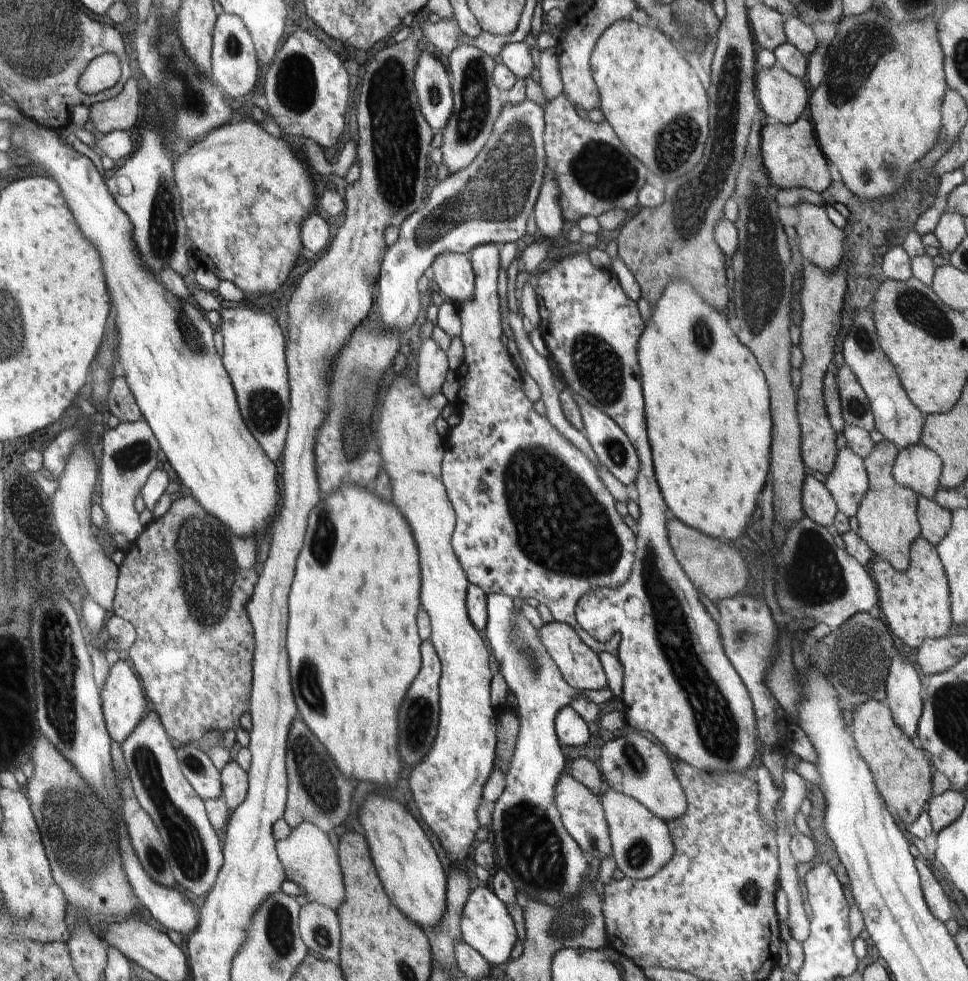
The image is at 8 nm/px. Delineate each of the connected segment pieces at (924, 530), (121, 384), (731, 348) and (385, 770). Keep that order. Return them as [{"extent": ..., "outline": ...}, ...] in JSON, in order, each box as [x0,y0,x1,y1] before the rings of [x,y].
[{"extent":[917,494,951,546],"outline":[[[917,494],[917,522],[921,538],[937,546],[939,540],[945,538],[947,530],[951,528],[951,514],[939,508],[933,500],[927,500],[925,496]]]},{"extent":[105,376,143,424],"outline":[[[123,376],[121,378],[113,378],[111,388],[107,392],[107,402],[105,404],[107,404],[109,416],[115,416],[119,420],[119,424],[143,420]]]},{"extent":[637,280,773,542],"outline":[[[671,280],[645,324],[637,342],[637,364],[641,372],[641,394],[645,406],[647,442],[651,448],[653,476],[661,498],[687,528],[721,542],[735,542],[745,530],[769,470],[769,448],[773,424],[769,414],[769,388],[753,354],[729,330],[725,318],[701,302],[691,284]]]},{"extent":[287,484,421,788],"outline":[[[341,484],[337,492],[331,492],[323,496],[315,504],[315,508],[307,516],[307,528],[303,536],[303,548],[295,562],[295,574],[289,590],[289,620],[287,620],[287,656],[289,656],[289,676],[291,676],[291,694],[295,708],[299,712],[299,718],[307,726],[307,730],[325,746],[327,754],[333,758],[335,766],[345,778],[357,778],[375,782],[381,788],[393,786],[399,776],[399,758],[397,758],[397,708],[405,696],[405,690],[409,688],[411,680],[419,674],[421,668],[421,652],[419,652],[419,636],[415,630],[415,612],[419,606],[419,594],[421,594],[421,576],[419,576],[419,558],[417,548],[411,536],[409,526],[405,524],[403,516],[397,512],[395,504],[379,500],[371,490],[363,490],[355,484]]]}]

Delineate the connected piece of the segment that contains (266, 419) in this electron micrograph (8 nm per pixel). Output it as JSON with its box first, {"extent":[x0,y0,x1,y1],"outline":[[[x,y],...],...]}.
{"extent":[219,308,289,464],"outline":[[[221,308],[219,316],[219,332],[223,336],[221,364],[235,392],[239,416],[263,454],[275,464],[283,456],[289,426],[289,378],[285,364],[287,342],[277,320],[271,314],[253,312],[249,308]]]}

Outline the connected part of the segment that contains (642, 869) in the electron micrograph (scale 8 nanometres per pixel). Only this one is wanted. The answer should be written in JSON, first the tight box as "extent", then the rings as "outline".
{"extent":[599,786,673,880],"outline":[[[611,786],[603,788],[599,800],[611,842],[611,856],[615,860],[617,870],[621,870],[627,880],[645,880],[659,872],[673,856],[673,844],[667,832],[667,822],[659,820],[637,800],[613,790]]]}

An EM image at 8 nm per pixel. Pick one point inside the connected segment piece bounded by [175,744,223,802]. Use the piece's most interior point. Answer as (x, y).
(196, 768)

